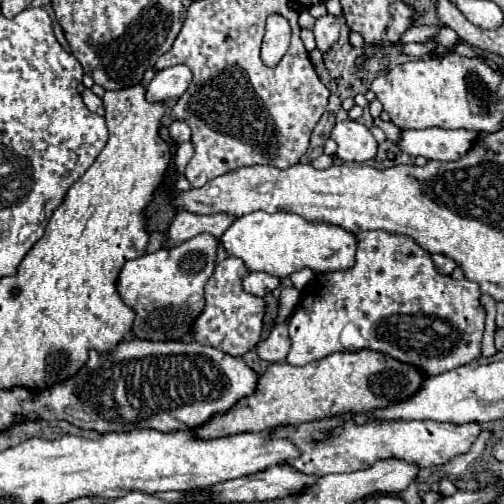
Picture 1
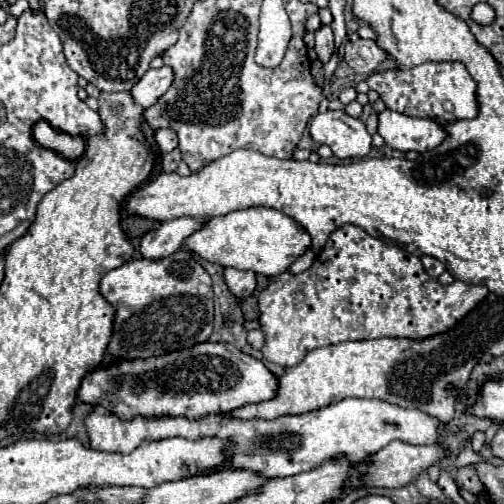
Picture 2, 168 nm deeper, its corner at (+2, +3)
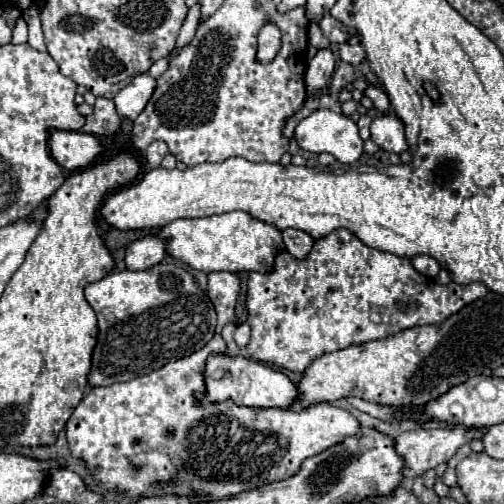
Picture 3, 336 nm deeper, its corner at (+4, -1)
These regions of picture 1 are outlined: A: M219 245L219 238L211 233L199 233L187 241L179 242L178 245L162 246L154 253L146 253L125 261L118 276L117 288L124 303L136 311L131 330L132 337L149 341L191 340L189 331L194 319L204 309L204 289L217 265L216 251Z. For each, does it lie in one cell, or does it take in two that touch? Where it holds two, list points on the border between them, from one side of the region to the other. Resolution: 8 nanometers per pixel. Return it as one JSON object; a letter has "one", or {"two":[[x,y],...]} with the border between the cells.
{"A":"one"}

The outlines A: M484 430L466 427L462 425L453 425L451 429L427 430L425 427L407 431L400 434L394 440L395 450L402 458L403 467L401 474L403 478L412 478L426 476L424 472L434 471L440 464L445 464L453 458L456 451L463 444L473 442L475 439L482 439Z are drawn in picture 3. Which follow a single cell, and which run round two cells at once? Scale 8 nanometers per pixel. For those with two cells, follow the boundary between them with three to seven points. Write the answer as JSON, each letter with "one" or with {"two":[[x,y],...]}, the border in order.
{"A":"one"}

